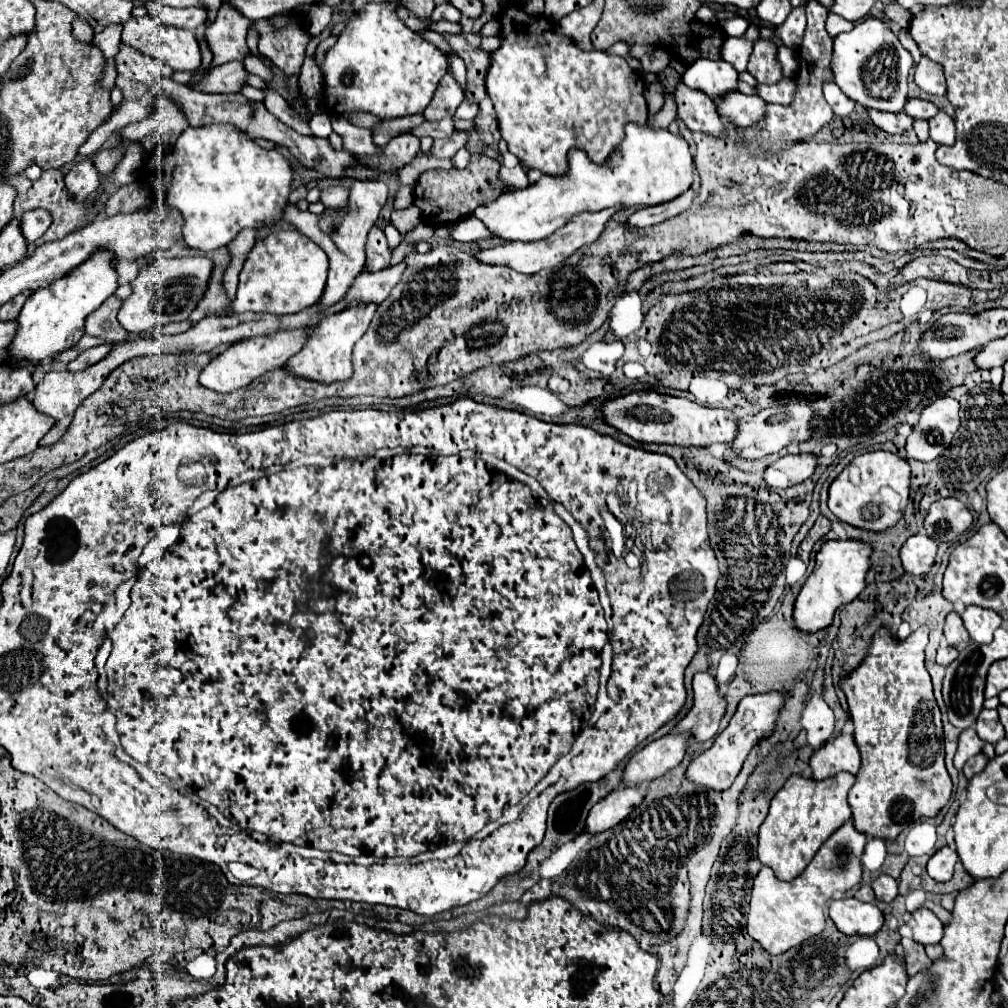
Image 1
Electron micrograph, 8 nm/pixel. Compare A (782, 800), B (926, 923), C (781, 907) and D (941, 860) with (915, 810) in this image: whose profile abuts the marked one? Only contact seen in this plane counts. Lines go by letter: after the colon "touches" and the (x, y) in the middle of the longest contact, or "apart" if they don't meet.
A: touches (847, 798)
B: apart
C: touches (858, 829)
D: apart

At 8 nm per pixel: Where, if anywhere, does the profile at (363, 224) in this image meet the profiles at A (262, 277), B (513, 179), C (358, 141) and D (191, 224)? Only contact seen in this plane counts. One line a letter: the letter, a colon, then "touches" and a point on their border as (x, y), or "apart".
A: touches (325, 255)
B: apart
C: apart
D: touches (282, 209)

